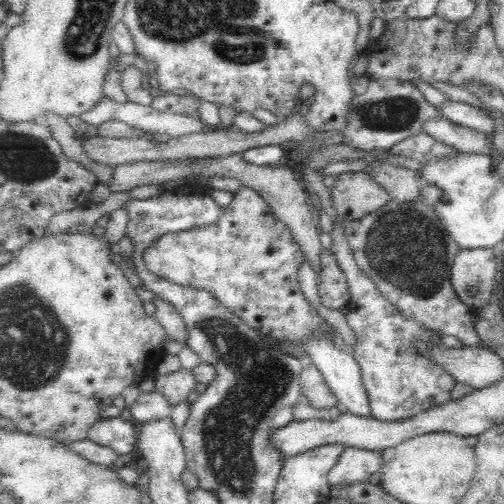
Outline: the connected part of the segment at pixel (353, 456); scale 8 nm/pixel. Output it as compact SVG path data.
M346 446L336 464L330 469L330 486L342 488L352 486L356 482L366 482L372 474L382 472L384 464L385 453L381 451Z

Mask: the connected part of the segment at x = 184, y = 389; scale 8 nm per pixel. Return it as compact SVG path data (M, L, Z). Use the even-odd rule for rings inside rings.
M181 368L171 375L156 375L155 390L166 397L167 402L172 406L187 400L188 395L194 392L196 386L195 376L191 370Z

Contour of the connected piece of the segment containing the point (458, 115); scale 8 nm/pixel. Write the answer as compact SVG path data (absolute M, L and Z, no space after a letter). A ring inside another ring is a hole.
M448 100L448 102L442 102L437 108L441 113L441 117L459 126L472 128L484 134L492 134L495 130L493 118L488 112L478 107L464 104L464 102L451 102Z

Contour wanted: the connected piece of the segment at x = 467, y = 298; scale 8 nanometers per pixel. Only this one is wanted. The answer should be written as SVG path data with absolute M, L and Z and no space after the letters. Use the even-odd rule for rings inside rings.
M493 248L461 249L450 268L458 300L470 309L482 308L492 294L497 262Z

